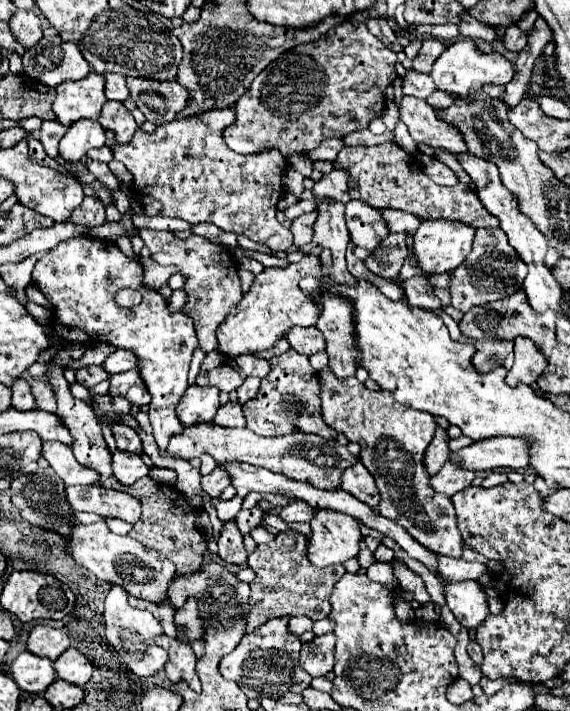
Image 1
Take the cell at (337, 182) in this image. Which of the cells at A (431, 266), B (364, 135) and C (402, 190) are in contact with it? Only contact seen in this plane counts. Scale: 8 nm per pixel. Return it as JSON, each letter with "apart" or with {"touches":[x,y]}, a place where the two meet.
{"A":"apart","B":"apart","C":{"touches":[347,180]}}

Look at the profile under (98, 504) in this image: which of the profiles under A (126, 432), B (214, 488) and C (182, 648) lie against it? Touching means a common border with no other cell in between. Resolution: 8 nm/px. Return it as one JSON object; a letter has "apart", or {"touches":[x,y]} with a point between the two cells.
{"A":"apart","B":"apart","C":"apart"}

